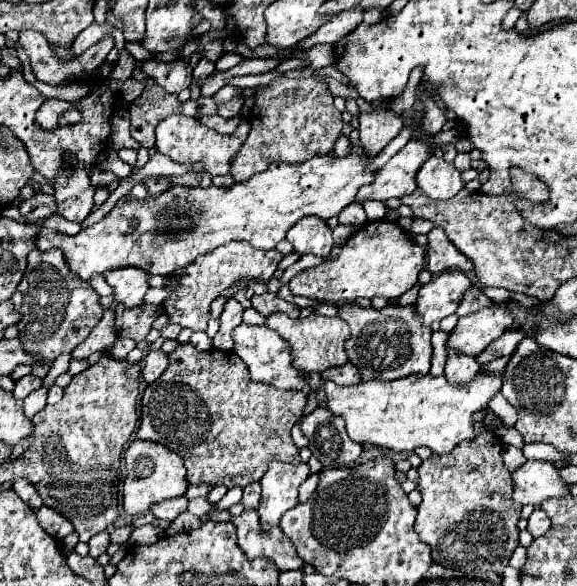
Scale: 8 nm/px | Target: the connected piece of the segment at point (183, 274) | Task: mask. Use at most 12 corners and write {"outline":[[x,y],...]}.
{"outline":[[231,241],[177,271],[163,309],[205,331],[209,305],[241,277],[269,279],[283,255]]}

